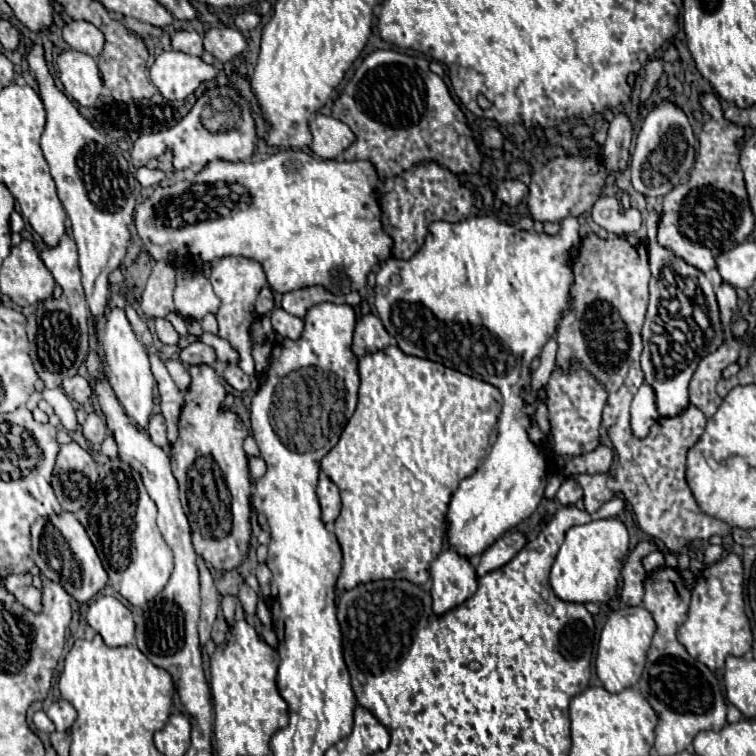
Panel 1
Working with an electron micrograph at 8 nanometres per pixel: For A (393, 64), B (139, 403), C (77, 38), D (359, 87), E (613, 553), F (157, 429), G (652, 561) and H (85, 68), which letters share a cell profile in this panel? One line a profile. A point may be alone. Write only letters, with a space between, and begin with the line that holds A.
A D
B
C
E
F
G
H

